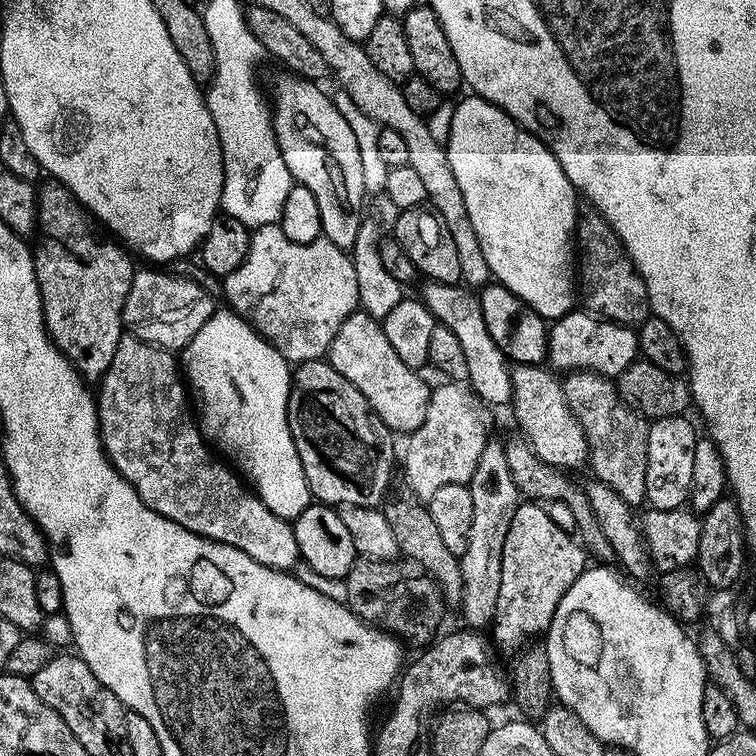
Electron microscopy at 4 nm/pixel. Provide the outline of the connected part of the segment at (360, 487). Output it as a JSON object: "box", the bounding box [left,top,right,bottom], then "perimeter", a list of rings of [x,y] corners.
{"box":[288,359,398,508],"perimeter":[[[327,359],[306,360],[295,365],[288,389],[288,425],[306,474],[308,489],[319,503],[367,508],[383,505],[385,496],[393,487],[392,467],[398,464],[398,448],[392,445],[394,433],[373,412],[358,386],[342,378]]]}

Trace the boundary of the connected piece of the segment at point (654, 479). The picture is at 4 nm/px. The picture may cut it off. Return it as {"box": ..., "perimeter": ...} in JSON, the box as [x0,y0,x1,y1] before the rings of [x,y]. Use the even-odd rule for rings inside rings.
{"box":[646,415,698,510],"perimeter":[[[687,415],[657,416],[649,423],[646,438],[646,501],[658,510],[674,510],[689,503],[694,482],[694,446],[698,433]]]}

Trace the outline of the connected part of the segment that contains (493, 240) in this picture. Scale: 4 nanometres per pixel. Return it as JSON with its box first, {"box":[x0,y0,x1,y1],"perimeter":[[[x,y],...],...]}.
{"box":[446,94,578,321],"perimeter":[[[468,94],[464,101],[456,104],[446,147],[450,170],[454,170],[462,198],[466,198],[466,214],[470,214],[470,226],[474,226],[474,234],[478,234],[482,254],[486,254],[489,273],[526,301],[545,321],[557,320],[573,311],[572,296],[574,300],[578,288],[578,272],[574,267],[578,193],[570,178],[566,178],[558,158],[503,108],[475,94]]]}

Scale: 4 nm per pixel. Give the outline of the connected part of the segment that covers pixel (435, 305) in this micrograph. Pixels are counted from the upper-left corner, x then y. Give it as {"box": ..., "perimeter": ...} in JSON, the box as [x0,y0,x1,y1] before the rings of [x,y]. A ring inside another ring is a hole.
{"box":[422,280,512,405],"perimeter":[[[437,280],[425,283],[422,299],[432,312],[437,324],[445,324],[462,342],[462,350],[466,354],[467,383],[485,405],[507,405],[512,399],[512,371],[508,357],[494,346],[494,338],[490,338],[490,330],[486,330],[486,321],[482,318],[480,297],[473,289],[460,284],[443,284]]]}

